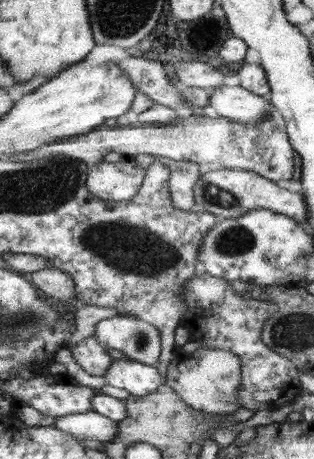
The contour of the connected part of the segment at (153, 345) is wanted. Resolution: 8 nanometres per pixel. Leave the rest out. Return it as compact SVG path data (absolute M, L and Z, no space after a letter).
M129 313L102 320L95 336L106 347L121 351L131 360L158 365L162 356L162 334L158 327Z

